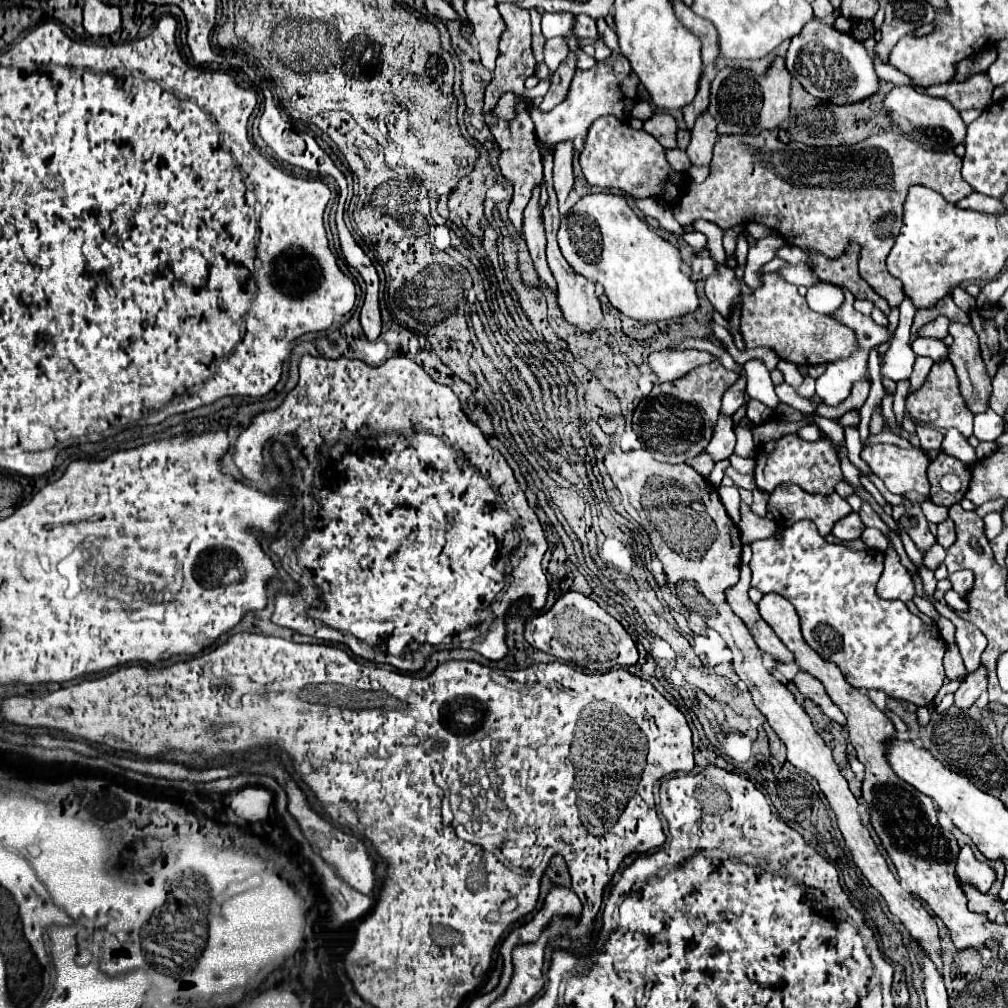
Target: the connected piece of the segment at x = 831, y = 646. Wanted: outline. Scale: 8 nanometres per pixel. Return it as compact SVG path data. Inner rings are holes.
M797 521L795 525L787 527L783 531L781 543L775 539L763 539L755 541L751 549L751 587L759 589L761 593L779 593L789 599L801 619L801 631L807 645L813 647L823 659L833 661L849 685L857 689L879 689L893 699L909 701L919 707L925 707L935 699L945 679L941 659L947 647L941 635L937 635L917 615L913 615L903 601L885 601L877 597L875 585L881 577L885 559L881 551L851 551L843 545L827 543L809 521Z

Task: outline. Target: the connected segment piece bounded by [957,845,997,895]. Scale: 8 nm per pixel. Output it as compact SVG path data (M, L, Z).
M963 845L959 859L957 859L957 879L961 883L973 885L979 893L985 895L985 893L989 893L997 875L995 875L995 869L987 861L975 859L969 845Z

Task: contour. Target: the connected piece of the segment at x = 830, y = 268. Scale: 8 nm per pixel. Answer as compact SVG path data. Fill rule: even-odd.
M849 243L845 247L845 253L837 259L827 259L825 255L813 251L813 253L809 253L811 269L817 273L817 277L821 281L829 281L829 283L845 287L855 295L855 299L869 299L875 303L875 307L879 307L885 315L889 315L889 303L885 303L885 299L881 299L881 295L877 295L873 289L869 289L869 285L861 279L861 275L857 271L859 251L861 251L861 247L857 243Z

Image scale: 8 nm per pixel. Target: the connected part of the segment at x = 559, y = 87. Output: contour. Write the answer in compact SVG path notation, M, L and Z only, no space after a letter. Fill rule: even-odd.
M571 51L567 55L567 59L563 61L563 65L557 69L557 73L553 73L553 77L551 77L551 87L549 87L547 95L543 97L543 103L539 105L543 111L553 109L557 103L561 103L561 99L565 99L575 71L577 71L577 55Z

